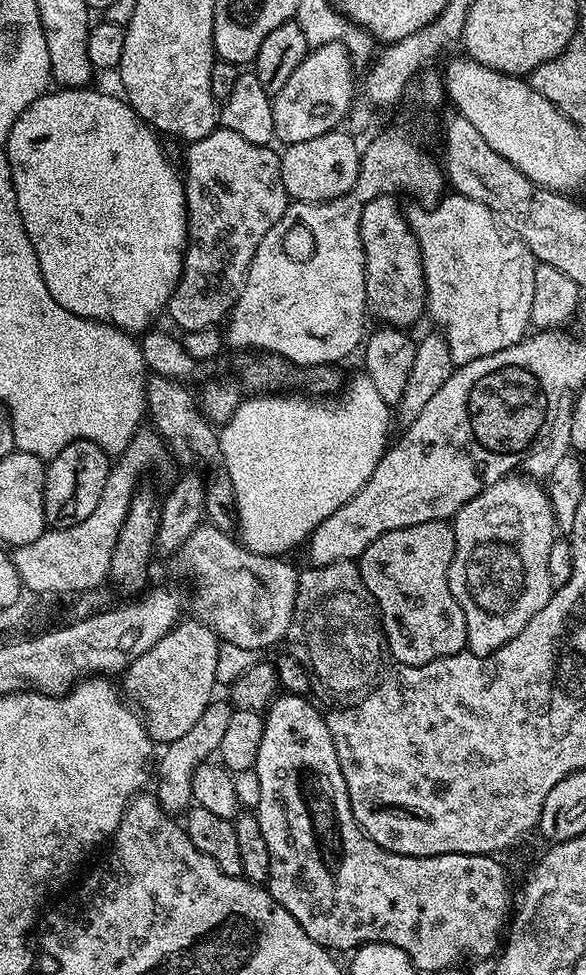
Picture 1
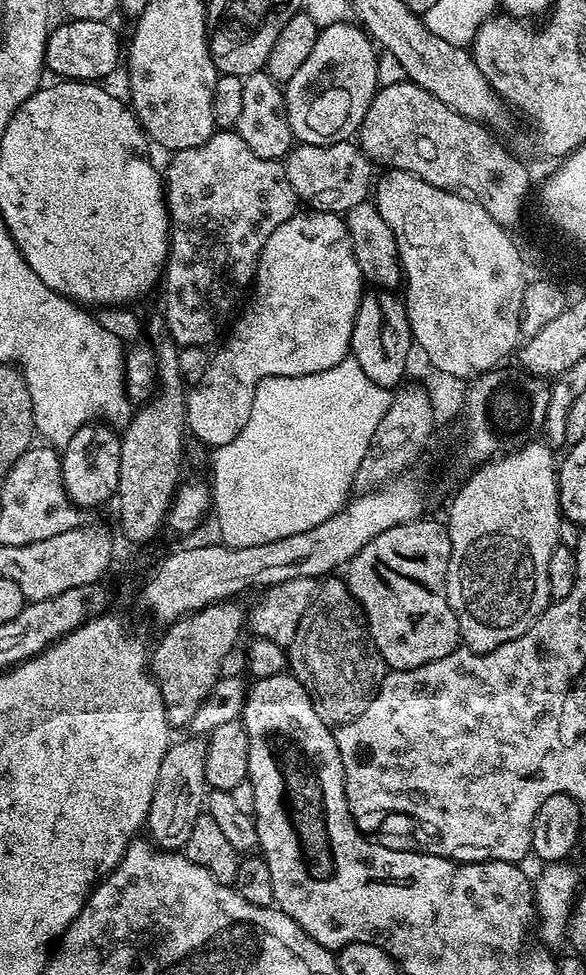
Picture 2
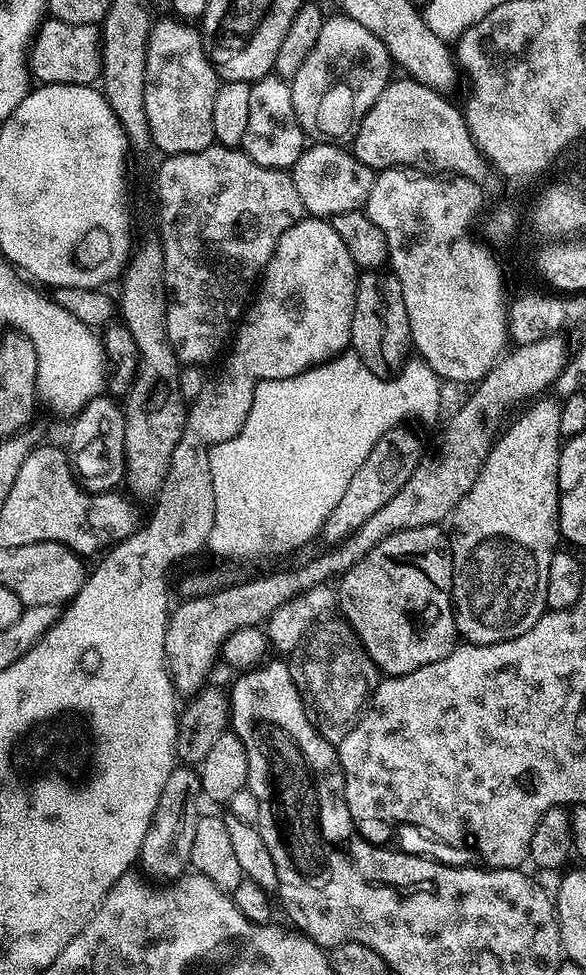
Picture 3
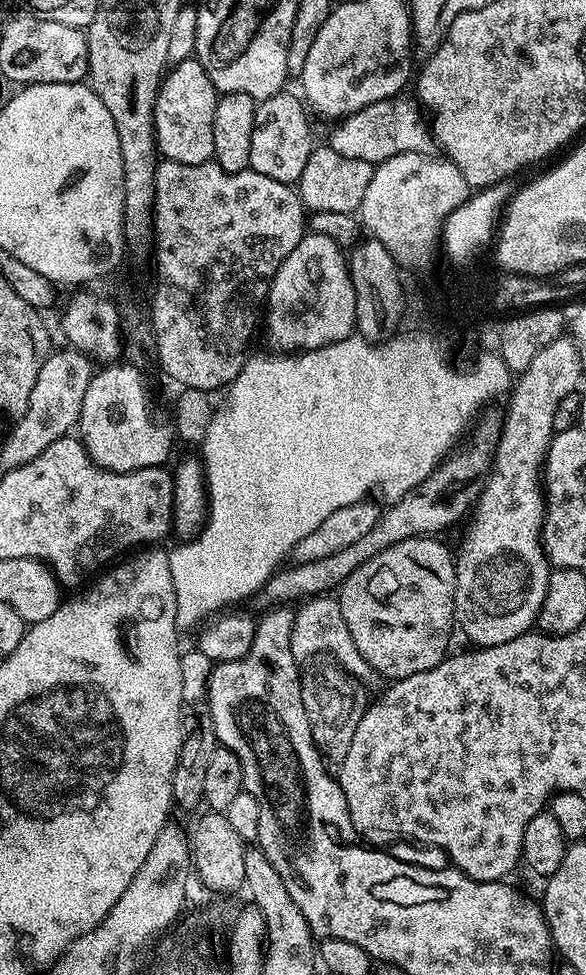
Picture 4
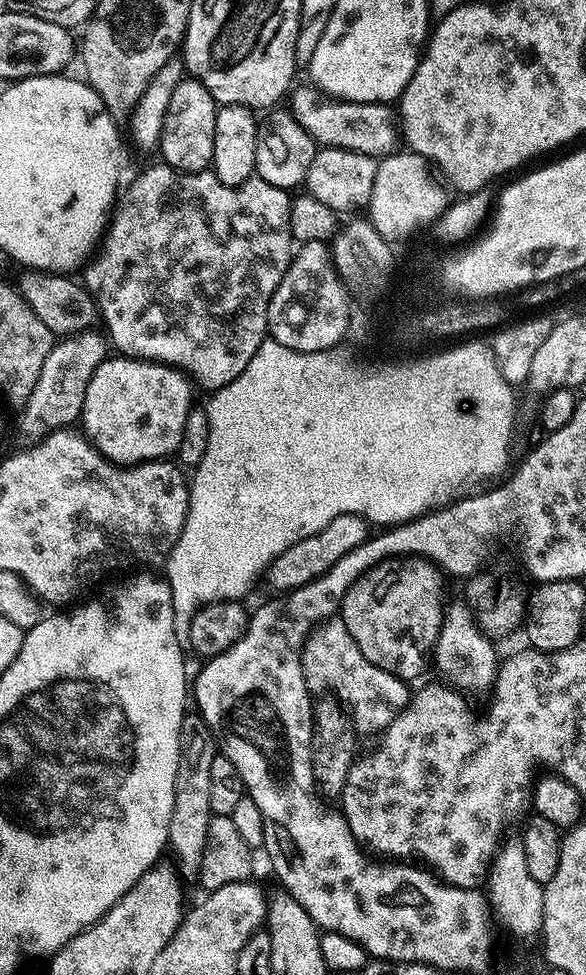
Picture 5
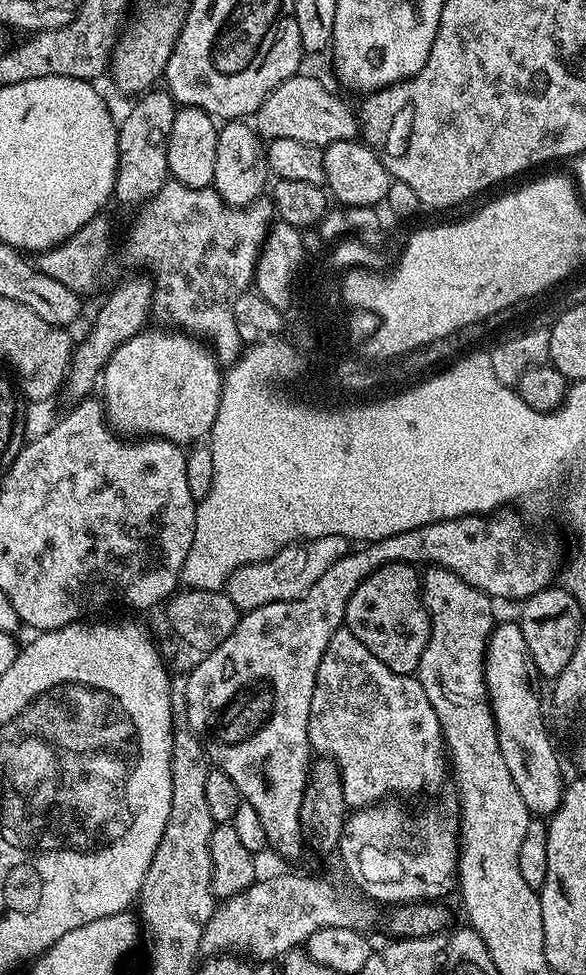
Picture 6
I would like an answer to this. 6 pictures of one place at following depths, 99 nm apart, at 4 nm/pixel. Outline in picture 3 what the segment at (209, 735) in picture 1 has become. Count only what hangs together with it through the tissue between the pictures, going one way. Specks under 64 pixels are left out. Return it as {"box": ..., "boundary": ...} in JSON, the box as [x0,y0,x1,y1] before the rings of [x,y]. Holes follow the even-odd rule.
{"box":[140,766,200,882],"boundary":[[[178,766],[166,780],[158,806],[155,807],[154,818],[150,829],[143,838],[140,851],[140,867],[152,878],[174,882],[185,875],[185,868],[189,867],[192,855],[190,849],[194,842],[195,827],[197,825],[196,796],[200,792],[199,775],[189,767]]]}

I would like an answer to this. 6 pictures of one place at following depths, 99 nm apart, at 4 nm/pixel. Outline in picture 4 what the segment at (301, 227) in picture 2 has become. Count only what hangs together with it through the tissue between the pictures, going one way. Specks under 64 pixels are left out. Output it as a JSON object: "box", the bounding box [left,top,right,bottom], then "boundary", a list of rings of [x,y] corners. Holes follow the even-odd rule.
{"box":[266,231,356,354],"boundary":[[[309,231],[286,254],[268,286],[266,324],[268,340],[280,354],[318,350],[353,335],[356,327],[356,291],[348,273],[345,249]]]}

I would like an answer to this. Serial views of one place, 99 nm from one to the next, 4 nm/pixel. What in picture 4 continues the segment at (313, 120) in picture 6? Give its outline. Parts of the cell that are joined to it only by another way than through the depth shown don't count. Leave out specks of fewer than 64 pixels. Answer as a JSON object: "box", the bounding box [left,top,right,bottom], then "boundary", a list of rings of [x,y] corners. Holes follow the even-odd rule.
{"box":[326,94,434,166],"boundary":[[[408,94],[391,96],[382,102],[374,102],[362,110],[343,117],[331,127],[332,133],[326,140],[327,147],[338,150],[338,154],[346,158],[364,160],[373,166],[403,152],[431,153],[434,148],[432,133],[422,115],[422,109],[419,103]]]}

